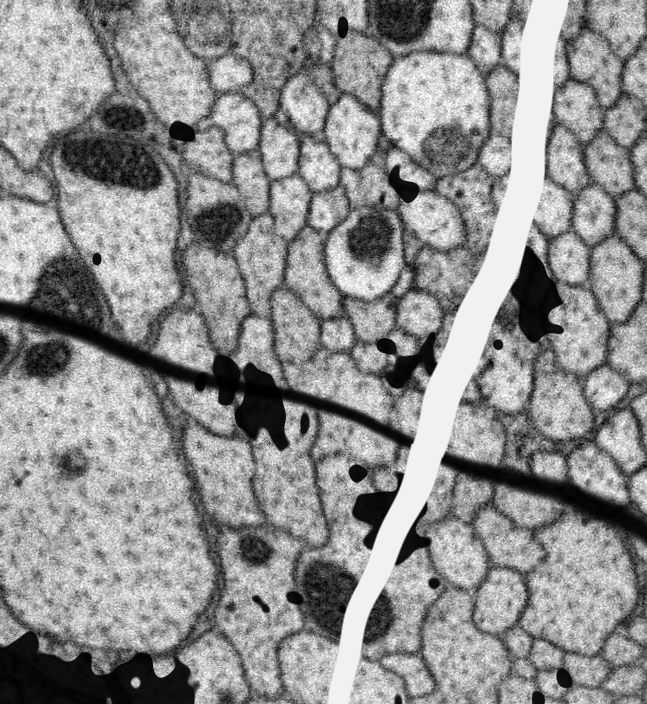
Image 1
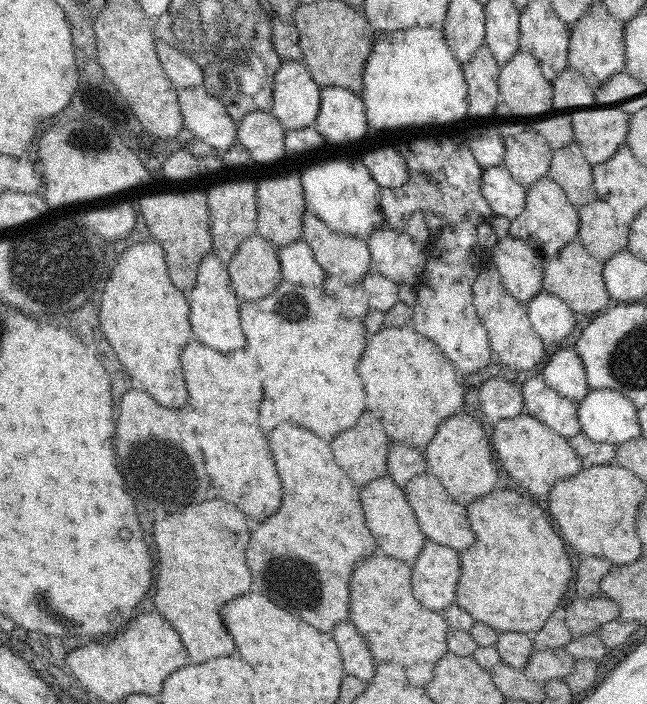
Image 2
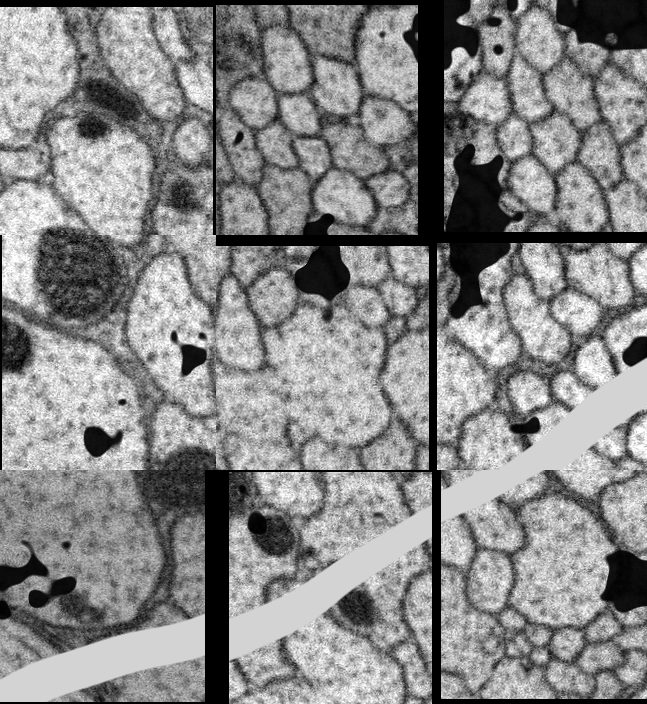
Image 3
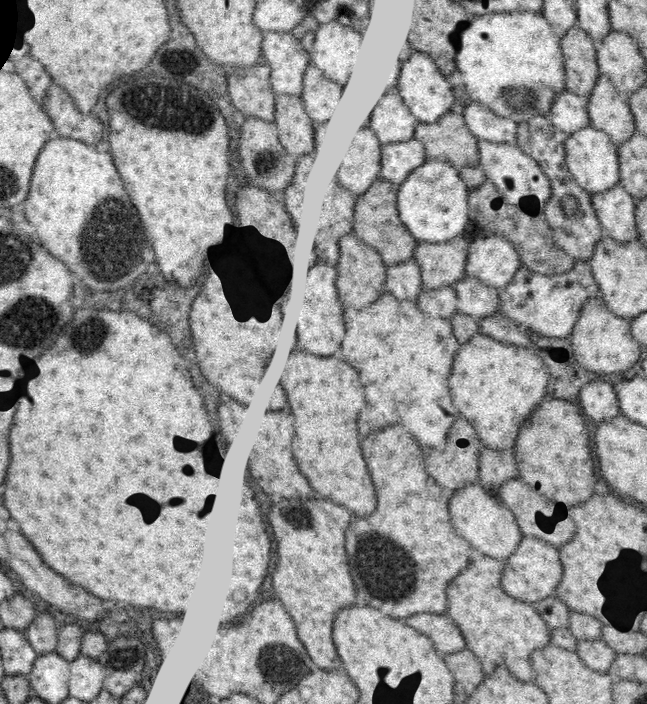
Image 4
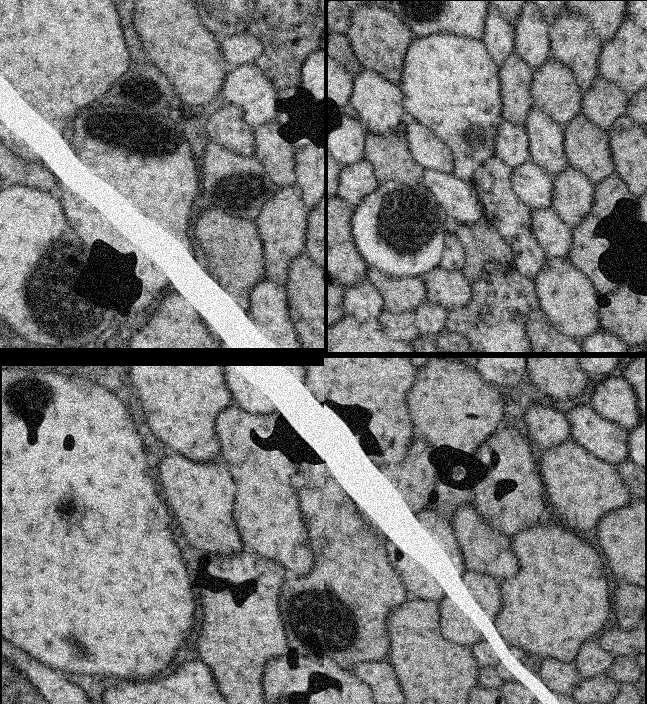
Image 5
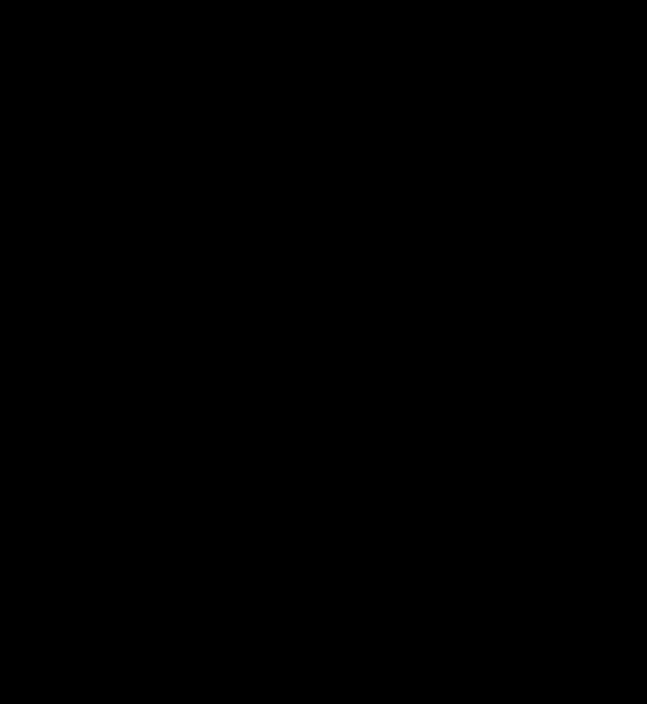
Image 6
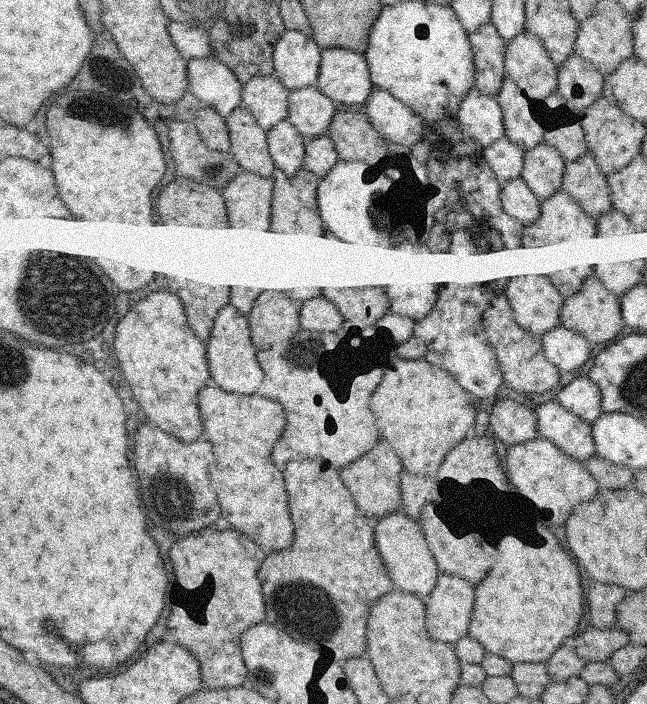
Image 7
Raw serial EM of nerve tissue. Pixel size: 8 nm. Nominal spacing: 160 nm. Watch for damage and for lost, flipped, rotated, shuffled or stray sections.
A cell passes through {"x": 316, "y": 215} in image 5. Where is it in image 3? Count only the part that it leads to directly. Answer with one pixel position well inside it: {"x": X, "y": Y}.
{"x": 286, "y": 193}

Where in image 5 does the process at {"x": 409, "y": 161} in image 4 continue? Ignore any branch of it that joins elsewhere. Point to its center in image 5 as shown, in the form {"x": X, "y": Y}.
{"x": 356, "y": 181}

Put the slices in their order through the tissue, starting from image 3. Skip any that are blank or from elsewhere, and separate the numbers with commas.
3, 2, 7, 5, 1, 4

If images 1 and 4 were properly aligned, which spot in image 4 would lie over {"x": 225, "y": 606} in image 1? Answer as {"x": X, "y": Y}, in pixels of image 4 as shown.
{"x": 269, "y": 571}

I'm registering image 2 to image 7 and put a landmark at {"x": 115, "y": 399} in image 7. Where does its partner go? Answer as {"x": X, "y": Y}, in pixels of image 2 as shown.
{"x": 112, "y": 376}

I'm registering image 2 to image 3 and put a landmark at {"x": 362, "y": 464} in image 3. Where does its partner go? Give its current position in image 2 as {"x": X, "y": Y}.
{"x": 323, "y": 448}

